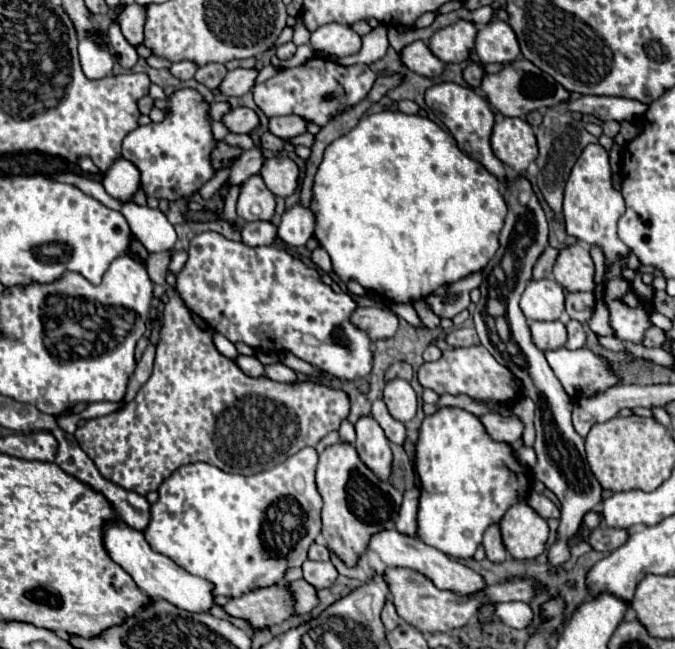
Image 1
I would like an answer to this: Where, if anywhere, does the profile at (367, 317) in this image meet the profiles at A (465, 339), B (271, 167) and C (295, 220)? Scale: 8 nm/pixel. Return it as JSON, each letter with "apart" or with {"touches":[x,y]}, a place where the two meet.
{"A":"apart","B":"apart","C":"apart"}

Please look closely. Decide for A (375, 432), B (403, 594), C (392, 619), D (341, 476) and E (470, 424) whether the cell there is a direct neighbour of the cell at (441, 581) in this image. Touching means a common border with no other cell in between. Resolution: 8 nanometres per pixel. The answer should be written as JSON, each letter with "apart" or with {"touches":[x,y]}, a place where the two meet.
{"A":"apart","B":{"touches":[433,581]},"C":"apart","D":{"touches":[375,533]},"E":{"touches":[438,549]}}

